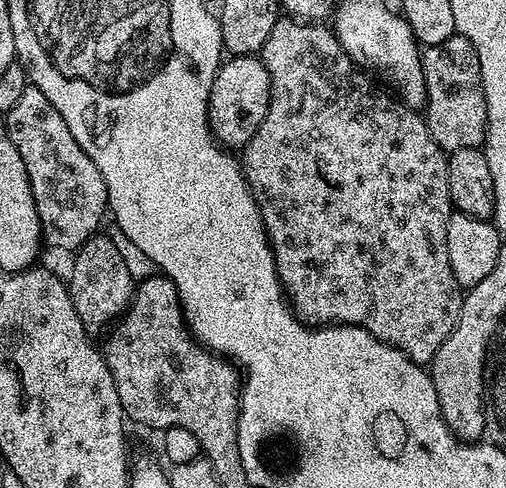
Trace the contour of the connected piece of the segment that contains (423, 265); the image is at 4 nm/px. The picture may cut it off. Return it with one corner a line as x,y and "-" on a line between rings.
281,16
274,23
274,31
270,31
270,39
266,39
258,56
270,75
272,94
262,127
254,131
254,139
250,139
250,143
242,150
242,164
244,177
260,208
264,230
268,232
268,244
272,246
272,254
276,257
276,270
280,275
284,296
288,298
296,316
313,327
357,325
370,331
370,335
382,343
401,349
411,361
430,363
438,347
442,347
442,343
446,343
454,331
464,302
461,287
450,267
450,255
446,251
446,223
454,211
448,182
448,154
438,147
438,143
434,143
427,120
417,110
411,109
395,96
387,97
382,90
372,86
373,78
358,68
327,24

